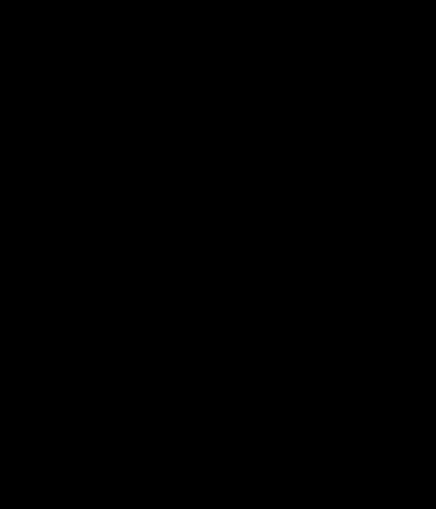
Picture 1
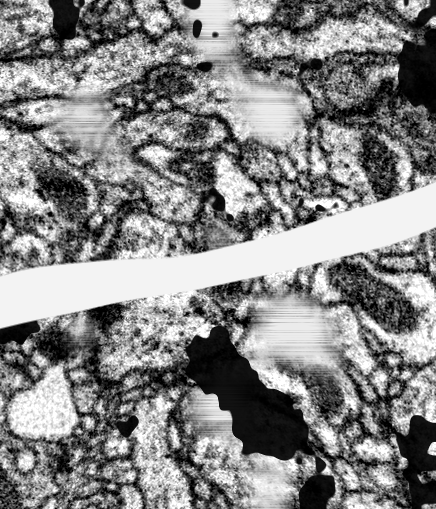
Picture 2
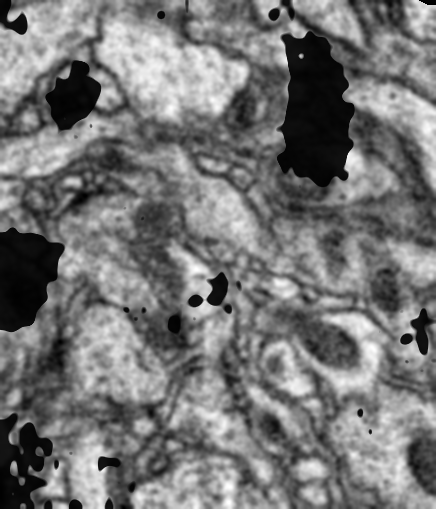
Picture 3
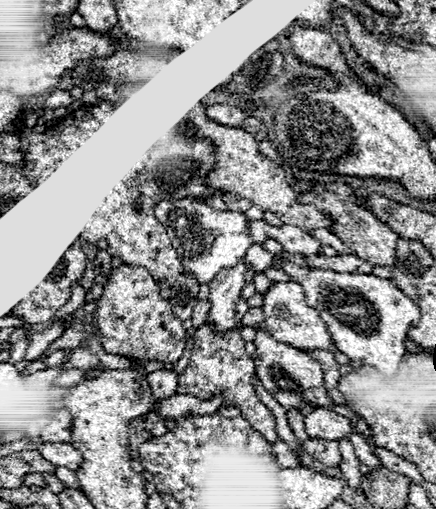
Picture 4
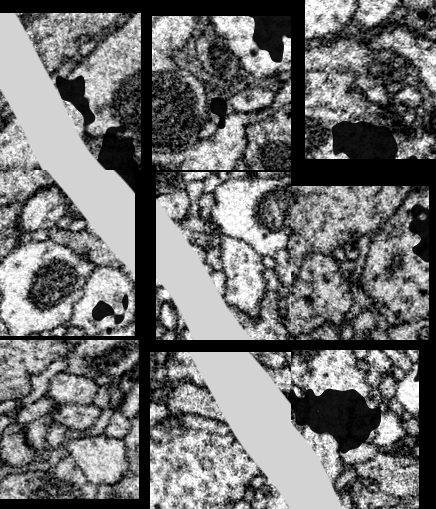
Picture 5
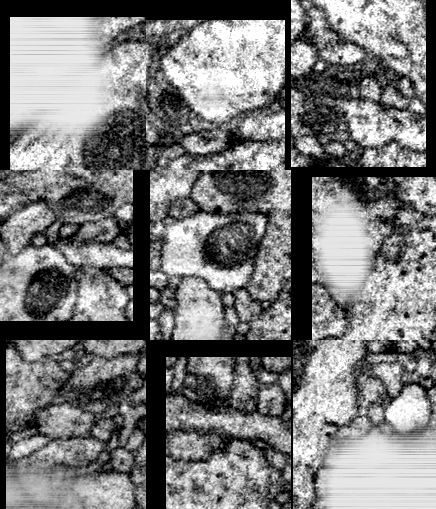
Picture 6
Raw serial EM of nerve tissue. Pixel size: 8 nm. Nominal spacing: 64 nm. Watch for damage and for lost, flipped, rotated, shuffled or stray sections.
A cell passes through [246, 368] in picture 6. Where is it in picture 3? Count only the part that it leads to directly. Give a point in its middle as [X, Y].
[204, 416]

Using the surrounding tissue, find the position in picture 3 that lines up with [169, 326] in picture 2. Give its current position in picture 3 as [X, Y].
[111, 376]

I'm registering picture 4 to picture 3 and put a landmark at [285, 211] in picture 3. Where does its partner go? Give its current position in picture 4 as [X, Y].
[300, 164]

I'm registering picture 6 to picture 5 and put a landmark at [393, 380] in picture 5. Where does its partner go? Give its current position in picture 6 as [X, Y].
[382, 401]

